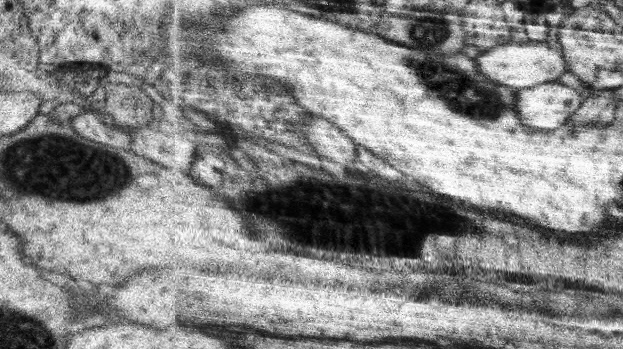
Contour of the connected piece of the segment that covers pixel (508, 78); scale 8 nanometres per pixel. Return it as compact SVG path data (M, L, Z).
M514 40L511 44L486 51L476 59L479 62L479 70L483 71L486 78L518 91L557 81L563 74L571 72L562 48L554 50L545 41L516 43Z

